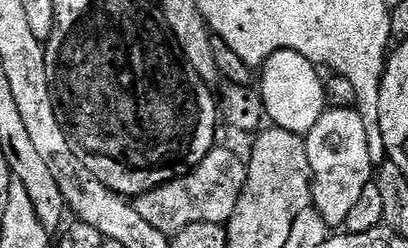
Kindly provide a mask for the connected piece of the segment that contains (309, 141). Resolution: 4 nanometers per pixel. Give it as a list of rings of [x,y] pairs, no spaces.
[[[353,108],[325,109],[322,118],[305,135],[305,148],[308,171],[312,175],[312,206],[321,214],[329,229],[339,229],[374,176],[360,112]]]

